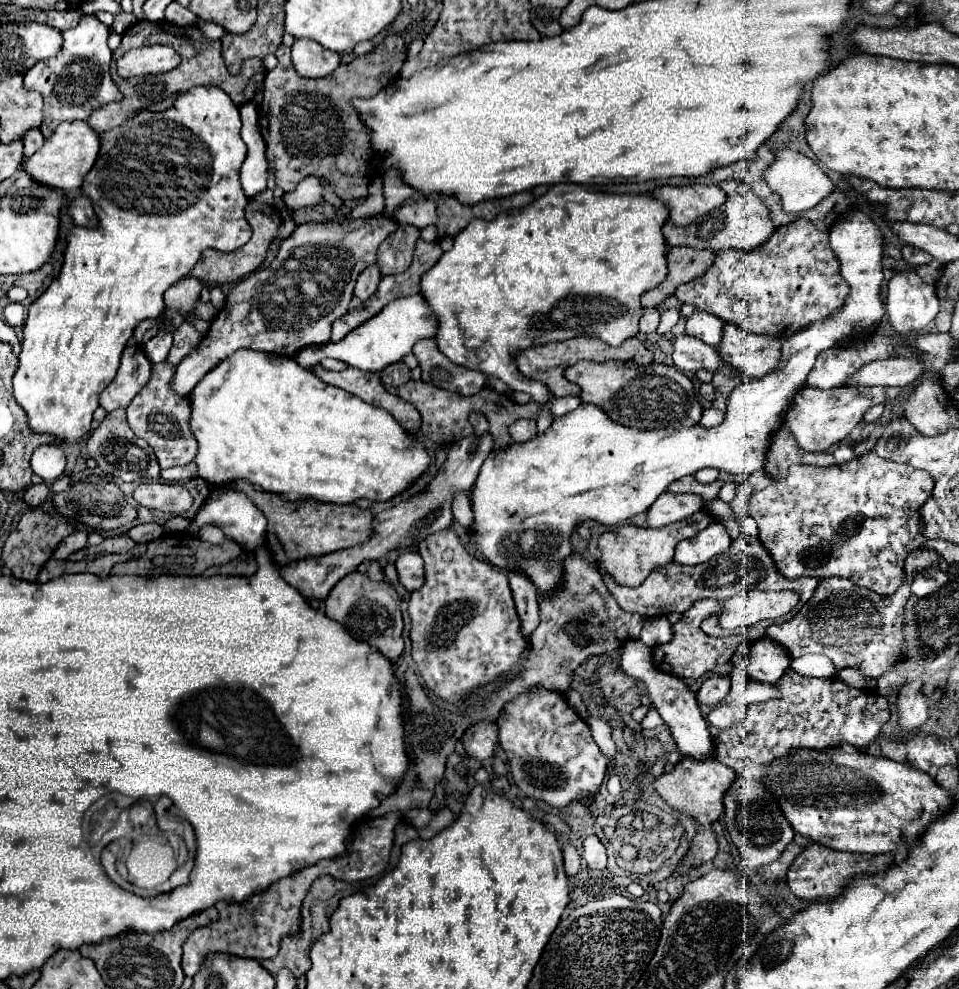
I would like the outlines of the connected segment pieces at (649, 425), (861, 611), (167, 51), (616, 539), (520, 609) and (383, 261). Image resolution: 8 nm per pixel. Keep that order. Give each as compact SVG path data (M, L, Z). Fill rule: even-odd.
M579 361L565 369L565 377L581 387L581 401L601 407L609 419L619 425L653 431L679 429L699 423L703 407L695 397L691 379L677 367L649 365L619 365L619 363L589 363Z
M933 549L911 551L905 559L903 583L893 595L877 595L875 591L853 585L849 579L827 577L819 581L815 595L793 619L767 627L767 637L781 643L791 657L821 653L827 655L837 669L853 667L879 679L897 665L897 653L901 649L901 617L905 603L911 597L909 585L913 575L929 567L939 567L937 559L939 555ZM857 653L863 653L863 659L857 659Z
M147 45L127 51L121 59L117 59L117 73L121 77L135 77L135 75L149 75L149 73L163 73L175 69L179 63L179 55L173 47L161 45Z
M697 511L691 517L677 521L673 525L661 527L661 529L649 529L649 527L617 527L599 537L599 553L597 553L597 567L611 575L619 585L625 587L639 587L653 569L673 563L673 549L679 541L689 539L697 535L701 529L705 529L711 523L711 515L707 511Z
M509 575L509 585L513 591L515 609L521 621L521 635L525 635L525 641L529 641L531 633L539 625L539 605L537 605L537 593L533 591L533 583L525 579L525 575Z
M399 225L395 235L387 237L377 251L377 265L381 275L397 275L409 269L415 243L419 239L419 229L411 225Z

